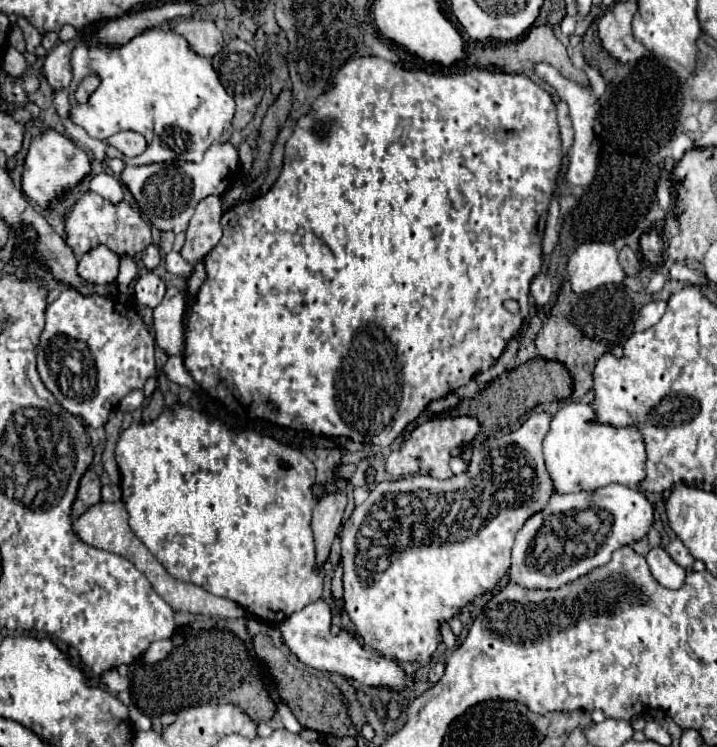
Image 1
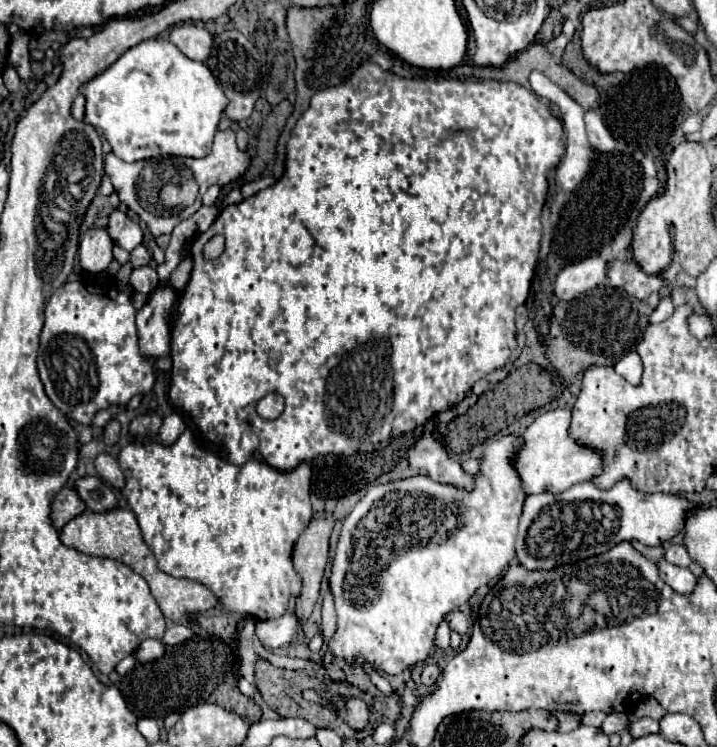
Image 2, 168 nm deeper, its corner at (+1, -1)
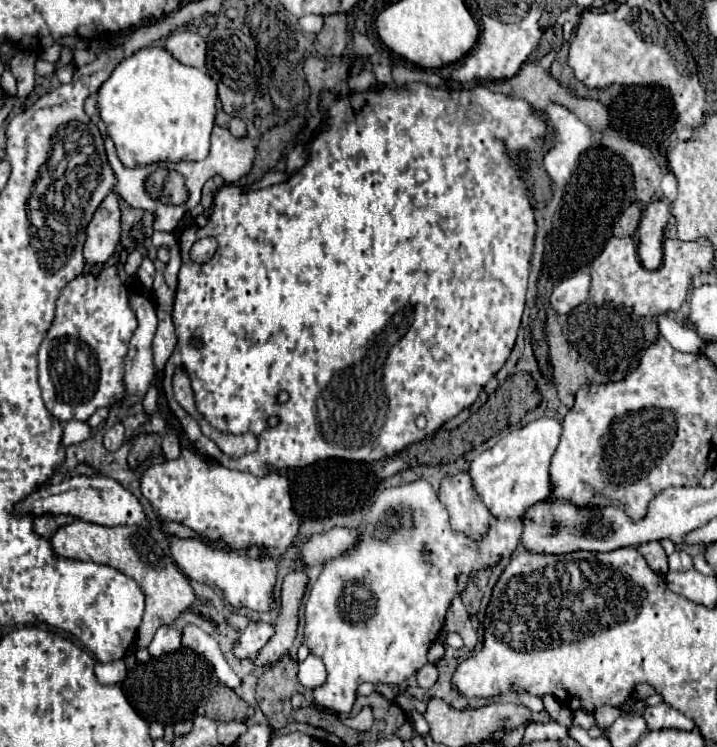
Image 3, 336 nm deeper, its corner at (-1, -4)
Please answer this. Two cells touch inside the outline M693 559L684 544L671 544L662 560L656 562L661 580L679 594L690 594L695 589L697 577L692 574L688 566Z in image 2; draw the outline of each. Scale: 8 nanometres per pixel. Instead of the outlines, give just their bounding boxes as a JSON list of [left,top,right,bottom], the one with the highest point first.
[[664,544,693,567],[656,557,697,594]]

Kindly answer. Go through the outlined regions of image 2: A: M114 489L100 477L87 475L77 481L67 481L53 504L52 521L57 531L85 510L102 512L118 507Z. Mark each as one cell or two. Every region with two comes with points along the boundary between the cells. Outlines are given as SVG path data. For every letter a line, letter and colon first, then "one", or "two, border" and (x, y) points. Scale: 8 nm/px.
A: two, border (74, 481), (73, 484), (76, 491), (88, 509)

